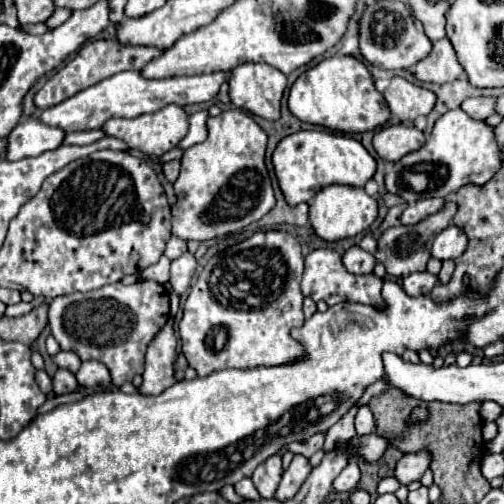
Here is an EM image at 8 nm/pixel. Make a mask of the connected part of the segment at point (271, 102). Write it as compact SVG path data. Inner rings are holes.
M245 63L233 69L229 79L231 103L263 119L281 117L281 99L287 75L267 63Z

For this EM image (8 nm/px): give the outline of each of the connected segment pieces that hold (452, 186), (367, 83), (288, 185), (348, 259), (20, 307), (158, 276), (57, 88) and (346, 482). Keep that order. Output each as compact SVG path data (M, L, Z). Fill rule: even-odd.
M453 109L453 111L447 111L433 127L431 131L431 137L429 141L419 149L419 151L413 151L409 155L405 155L403 159L399 159L393 167L391 173L385 175L385 185L387 185L387 191L389 193L395 193L395 195L401 195L407 203L415 203L419 199L427 199L427 197L441 197L441 199L447 199L451 193L457 193L463 185L485 185L503 165L503 153L499 149L499 143L495 139L495 127L491 127L487 121L477 121L477 119L471 119L463 109ZM411 171L411 173L425 173L427 175L427 187L417 193L409 187L409 183L403 181L403 175Z
M333 55L301 73L289 93L289 111L305 123L343 133L375 131L391 117L383 95L375 89L373 75L363 61L351 55Z
M299 131L293 133L277 145L273 151L273 165L279 179L279 187L289 205L299 205L313 199L323 187L329 185L351 185L365 187L373 179L377 163L369 151L353 137L331 133L331 131Z
M351 247L343 255L343 265L353 275L369 275L375 267L375 257L359 247Z
M33 299L31 303L17 303L17 305L9 305L7 307L7 311L5 311L5 315L7 317L19 317L19 315L25 315L25 313L29 313L33 307L37 307L39 303L43 303L41 299Z
M163 255L155 265L147 267L143 273L141 273L141 279L151 279L151 281L157 281L157 283L165 283L169 281L169 259Z
M95 39L95 41L87 41L79 51L77 55L65 63L45 85L43 89L37 91L37 95L33 97L37 109L49 109L49 107L55 107L59 105L61 101L73 97L75 93L99 83L101 79L105 77L111 77L119 71L127 71L127 69L133 69L133 71L139 71L143 69L149 61L157 59L159 55L163 55L165 49L157 49L157 47L145 47L145 45L123 45L119 43L117 39Z
M353 459L339 475L337 479L333 481L333 487L337 493L343 493L343 491L353 491L357 487L357 481L359 481L359 467L357 467L357 459Z

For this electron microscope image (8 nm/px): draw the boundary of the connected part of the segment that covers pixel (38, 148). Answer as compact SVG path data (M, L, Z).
M29 117L9 133L7 159L17 161L27 157L37 157L45 151L61 147L63 141L65 141L65 131L61 131L59 127L49 127L37 117Z

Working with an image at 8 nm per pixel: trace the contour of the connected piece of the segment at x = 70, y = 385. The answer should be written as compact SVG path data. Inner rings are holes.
M59 369L59 371L55 373L55 377L53 377L53 391L55 391L57 395L71 393L71 391L75 391L77 387L79 387L79 383L77 383L77 379L75 379L75 375L73 375L71 371Z

